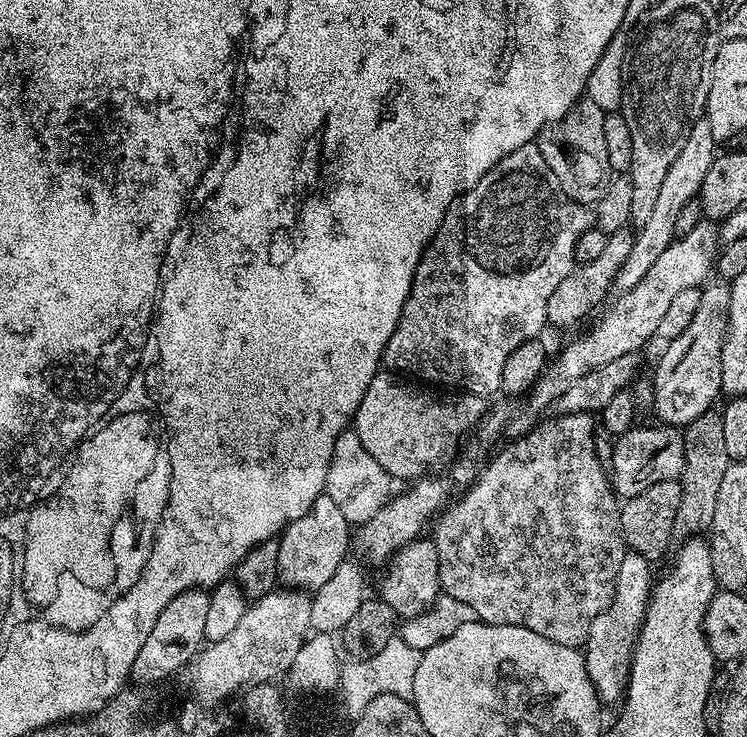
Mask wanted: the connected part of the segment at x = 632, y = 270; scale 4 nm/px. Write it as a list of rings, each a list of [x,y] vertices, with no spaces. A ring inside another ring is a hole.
[[[701,118],[697,120],[694,130],[690,130],[690,138],[686,138],[686,146],[682,146],[682,154],[674,158],[670,171],[666,173],[654,210],[650,210],[650,218],[646,218],[646,222],[639,225],[635,233],[636,241],[630,250],[630,258],[626,258],[626,262],[622,262],[622,270],[618,270],[618,278],[614,285],[617,293],[623,294],[638,286],[638,282],[646,278],[650,266],[654,266],[654,262],[658,262],[658,257],[666,251],[666,246],[670,246],[676,239],[678,214],[686,206],[686,202],[699,197],[702,182],[706,179],[706,173],[710,171],[710,166],[716,161],[717,155],[718,141],[710,130],[710,122],[707,118]]]

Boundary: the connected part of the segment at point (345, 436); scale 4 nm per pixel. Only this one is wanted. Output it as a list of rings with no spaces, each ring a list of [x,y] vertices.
[[[355,430],[344,431],[334,442],[334,454],[326,474],[324,491],[342,509],[349,526],[370,522],[370,518],[374,518],[374,514],[378,514],[378,510],[382,510],[382,506],[386,506],[386,502],[392,499],[392,484],[394,485],[393,477],[382,470],[378,462],[374,462],[374,457],[366,451],[366,446],[362,446],[362,438],[358,438]]]

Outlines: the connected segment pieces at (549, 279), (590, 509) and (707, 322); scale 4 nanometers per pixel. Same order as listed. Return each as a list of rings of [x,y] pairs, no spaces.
[[[535,142],[506,154],[506,158],[499,160],[469,192],[463,193],[460,199],[448,207],[442,218],[442,226],[434,234],[434,238],[428,241],[428,248],[422,254],[422,258],[414,270],[410,294],[402,306],[398,326],[394,326],[394,334],[390,334],[390,342],[386,342],[384,347],[383,367],[401,377],[415,378],[417,381],[427,382],[432,386],[445,384],[448,387],[445,389],[448,390],[469,392],[485,398],[491,398],[494,394],[497,395],[500,392],[502,369],[506,358],[510,358],[510,353],[513,350],[518,350],[518,346],[522,346],[522,342],[537,339],[541,335],[540,331],[546,328],[548,324],[546,302],[550,302],[550,294],[554,294],[558,282],[562,282],[562,278],[566,278],[566,274],[570,274],[572,269],[577,267],[574,258],[574,246],[577,244],[578,238],[582,238],[582,234],[586,234],[586,230],[593,227],[593,224],[593,209],[587,204],[580,204],[576,200],[570,199],[561,190],[550,166],[546,166],[546,158],[542,158],[542,150]]]
[[[587,412],[553,417],[508,442],[512,444],[467,485],[468,493],[435,521],[438,578],[441,593],[466,602],[477,620],[522,626],[558,642],[558,646],[580,648],[590,634],[590,622],[612,604],[618,566],[626,555],[620,532],[621,501],[612,491],[609,473],[596,453],[597,421]]]
[[[708,282],[700,288],[698,314],[694,314],[690,326],[678,334],[678,338],[667,341],[664,353],[656,364],[656,376],[651,377],[652,399],[650,407],[656,411],[656,420],[669,426],[687,426],[694,422],[702,413],[709,411],[716,399],[721,399],[722,393],[722,342],[728,329],[728,307],[730,306],[730,287],[724,282]]]

